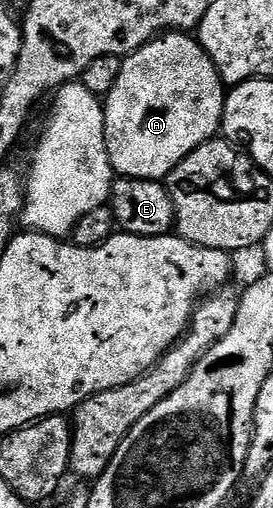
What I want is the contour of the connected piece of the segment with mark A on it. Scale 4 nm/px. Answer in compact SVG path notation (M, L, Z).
M173 34L164 37L160 44L156 47L157 55L154 56L150 62L145 62L142 66L137 66L129 74L129 79L118 88L113 94L113 99L110 102L104 103L103 109L105 111L105 135L109 143L109 159L113 165L114 175L120 176L125 180L136 180L139 182L161 182L165 177L180 164L184 158L189 158L196 152L200 146L208 147L213 137L216 136L220 130L223 130L223 123L227 118L227 110L225 114L225 93L227 87L221 81L221 74L215 68L215 64L209 58L209 53L201 46L200 41L196 37L185 34Z

